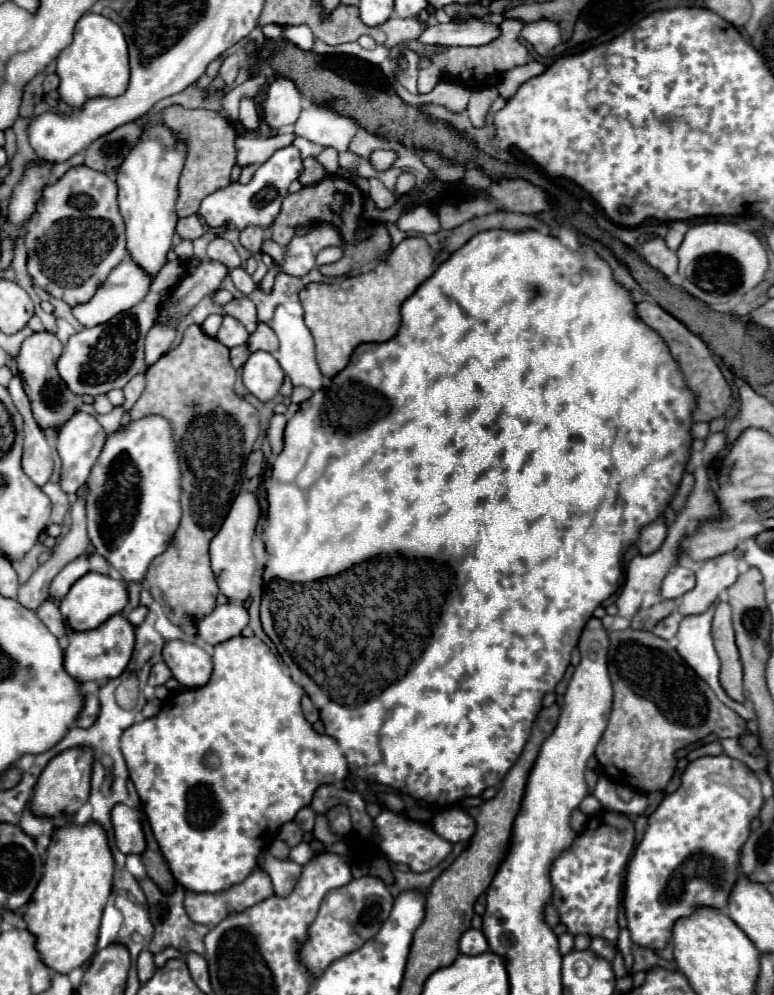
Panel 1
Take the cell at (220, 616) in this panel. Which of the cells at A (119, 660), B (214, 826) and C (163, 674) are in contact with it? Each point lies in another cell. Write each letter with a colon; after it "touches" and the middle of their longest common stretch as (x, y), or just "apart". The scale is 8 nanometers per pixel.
A: apart
B: touches (226, 640)
C: apart

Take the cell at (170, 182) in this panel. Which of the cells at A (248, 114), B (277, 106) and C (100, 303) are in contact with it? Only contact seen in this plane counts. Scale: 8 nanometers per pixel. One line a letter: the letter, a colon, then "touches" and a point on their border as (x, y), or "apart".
A: apart
B: apart
C: touches (141, 267)

